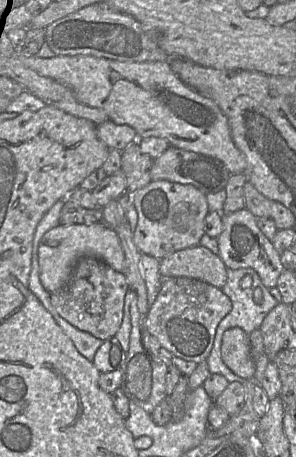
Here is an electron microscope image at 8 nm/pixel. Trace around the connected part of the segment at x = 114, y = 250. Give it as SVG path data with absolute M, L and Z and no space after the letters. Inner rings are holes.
M105 223L59 225L47 231L38 248L39 277L44 289L49 293L61 289L76 262L86 256L94 257L124 274L125 255L119 237L115 230Z

